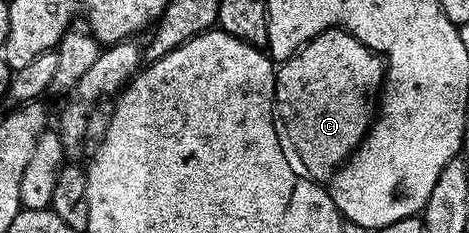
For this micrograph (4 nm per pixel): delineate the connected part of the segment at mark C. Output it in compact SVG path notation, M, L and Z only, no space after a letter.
M342 28L316 34L300 51L277 65L276 112L285 137L298 150L301 167L312 180L329 181L361 146L376 121L383 92L383 57Z

